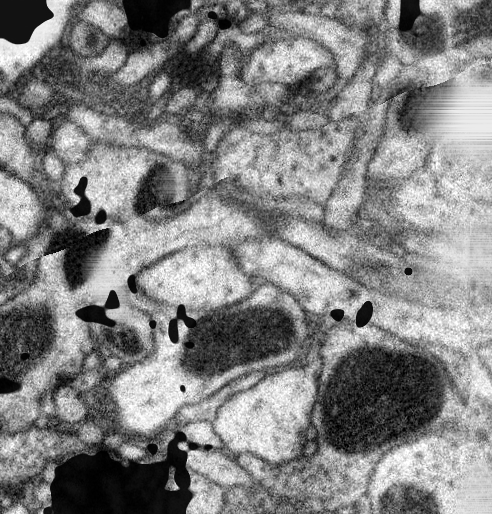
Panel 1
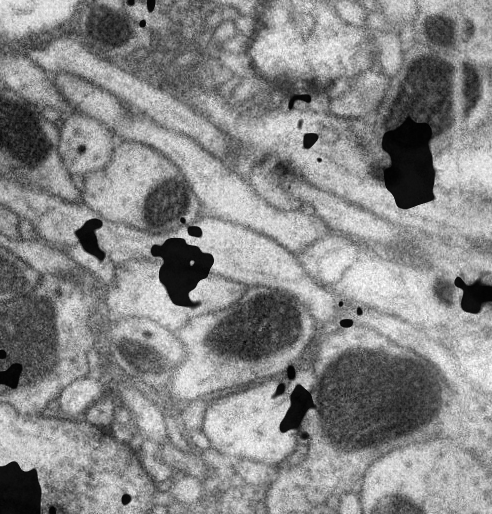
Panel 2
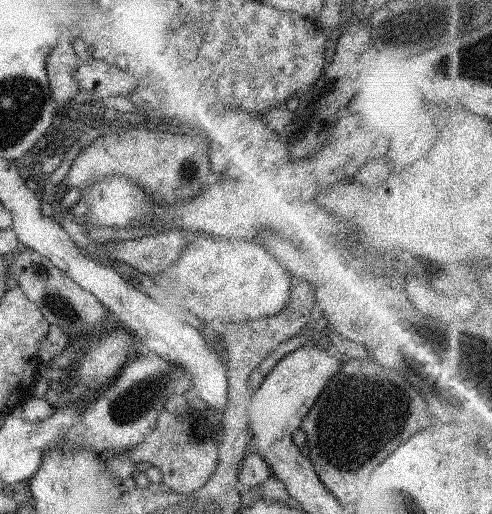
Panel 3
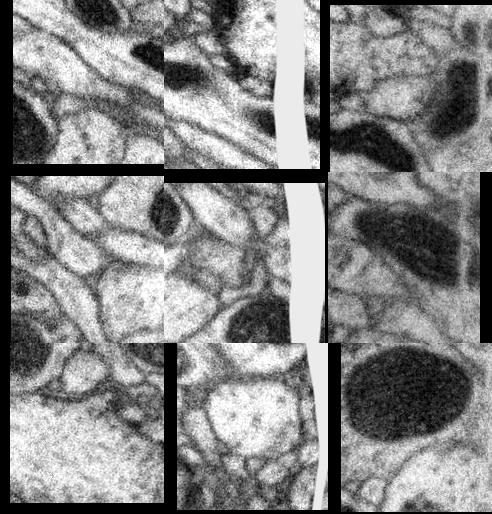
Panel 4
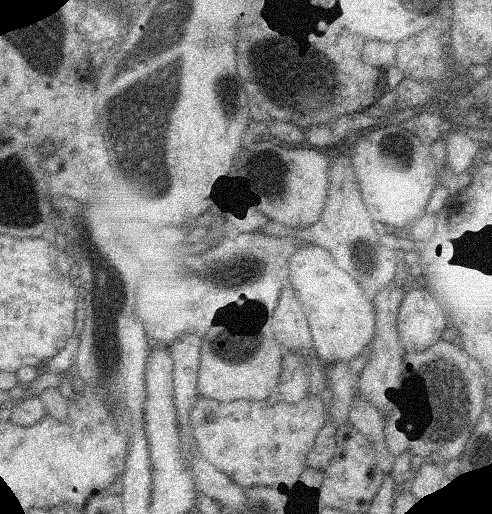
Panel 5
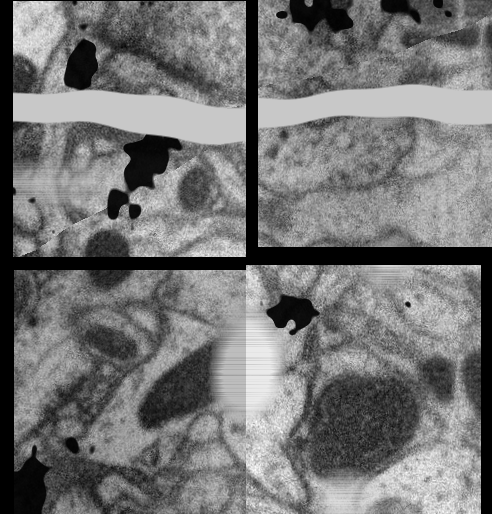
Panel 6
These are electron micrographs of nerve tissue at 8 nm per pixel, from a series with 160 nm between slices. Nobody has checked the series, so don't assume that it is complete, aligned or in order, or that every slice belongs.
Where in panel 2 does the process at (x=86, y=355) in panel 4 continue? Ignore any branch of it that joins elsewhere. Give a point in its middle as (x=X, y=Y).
(x=82, y=393)

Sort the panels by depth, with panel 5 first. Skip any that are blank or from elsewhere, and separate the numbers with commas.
5, 4, 2, 1, 6, 3

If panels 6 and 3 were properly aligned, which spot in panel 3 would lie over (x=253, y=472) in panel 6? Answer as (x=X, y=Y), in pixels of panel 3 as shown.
(x=260, y=464)

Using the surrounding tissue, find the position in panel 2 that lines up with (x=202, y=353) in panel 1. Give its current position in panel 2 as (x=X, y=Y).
(x=191, y=357)

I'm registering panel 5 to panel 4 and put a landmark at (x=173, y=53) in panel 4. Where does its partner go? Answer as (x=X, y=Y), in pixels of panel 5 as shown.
(x=92, y=390)

